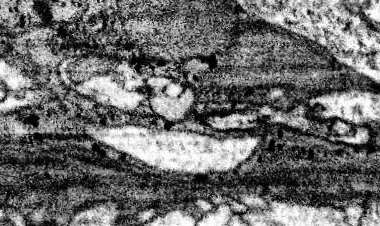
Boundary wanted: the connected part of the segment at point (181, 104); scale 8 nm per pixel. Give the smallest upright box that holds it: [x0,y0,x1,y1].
[147,77,199,123]

